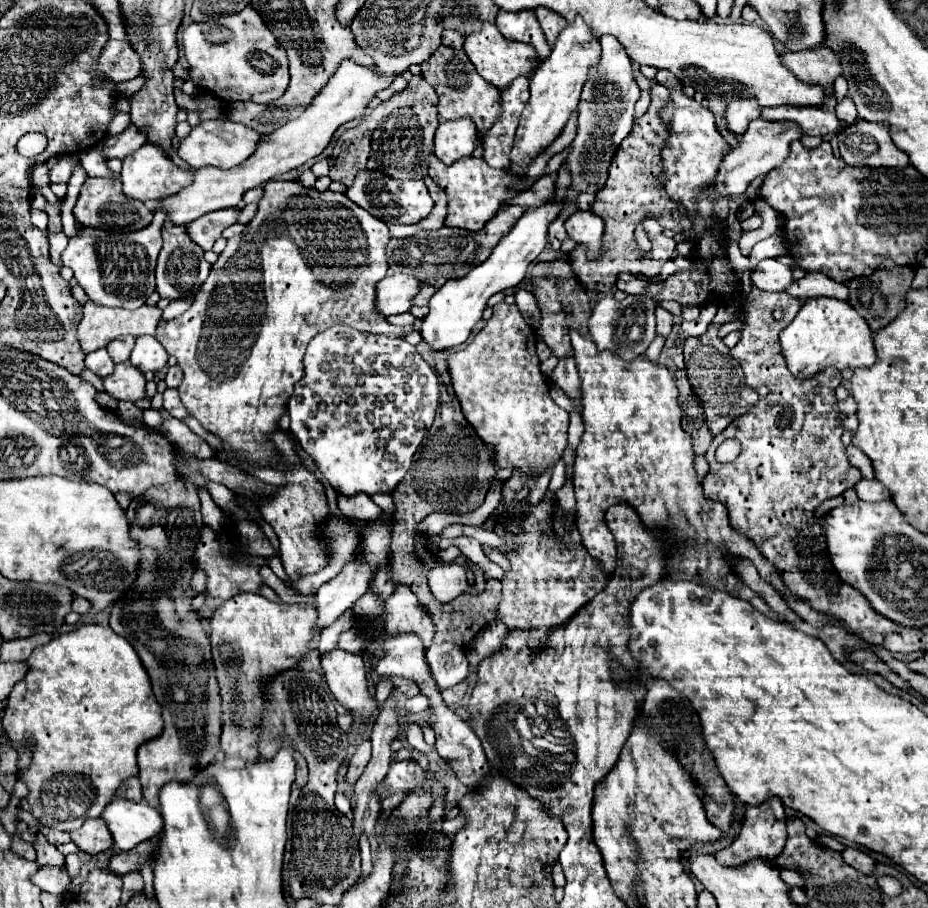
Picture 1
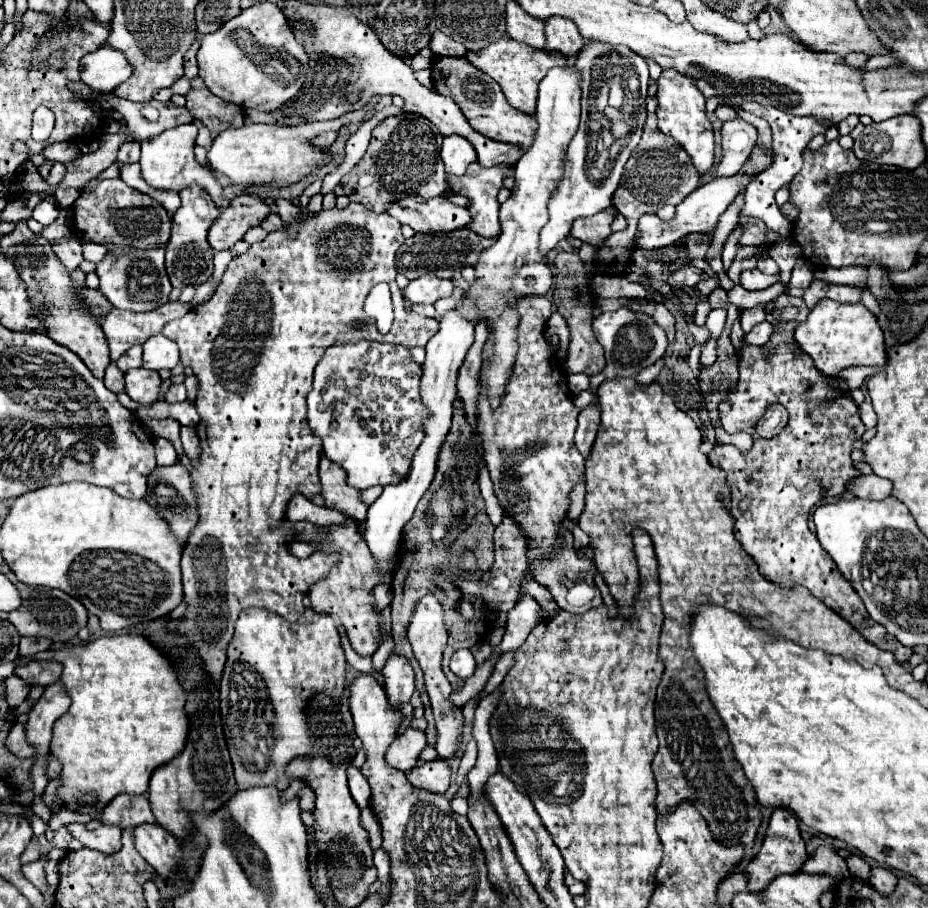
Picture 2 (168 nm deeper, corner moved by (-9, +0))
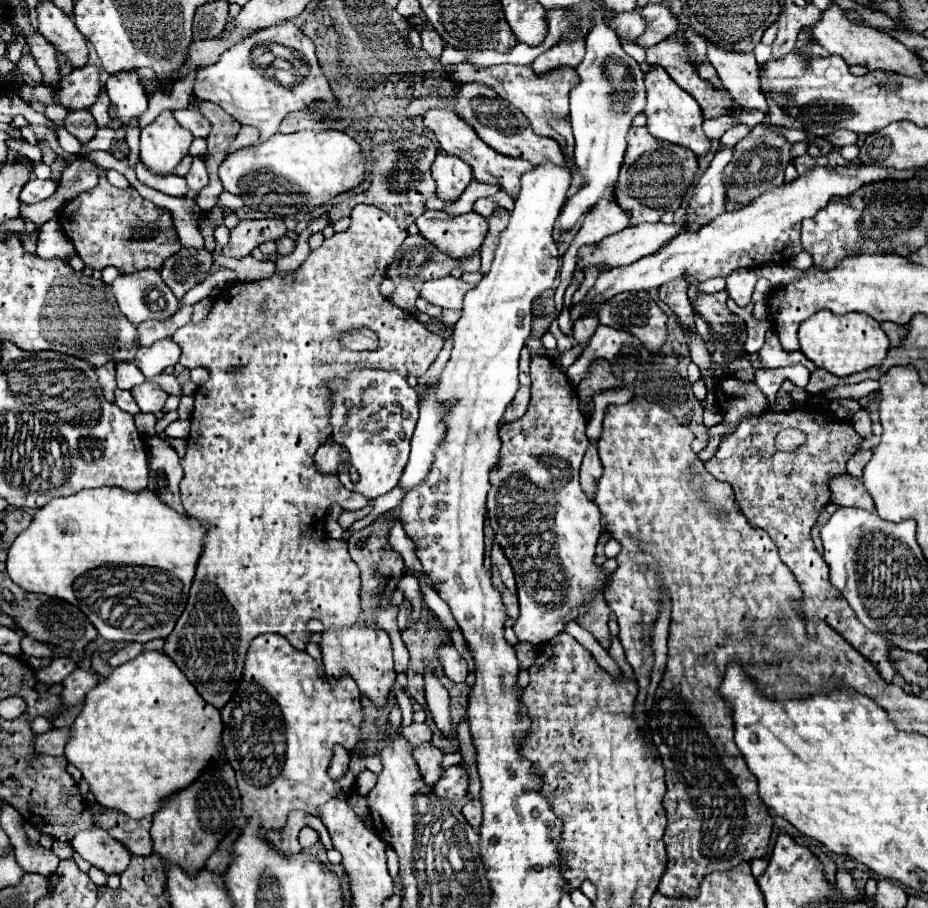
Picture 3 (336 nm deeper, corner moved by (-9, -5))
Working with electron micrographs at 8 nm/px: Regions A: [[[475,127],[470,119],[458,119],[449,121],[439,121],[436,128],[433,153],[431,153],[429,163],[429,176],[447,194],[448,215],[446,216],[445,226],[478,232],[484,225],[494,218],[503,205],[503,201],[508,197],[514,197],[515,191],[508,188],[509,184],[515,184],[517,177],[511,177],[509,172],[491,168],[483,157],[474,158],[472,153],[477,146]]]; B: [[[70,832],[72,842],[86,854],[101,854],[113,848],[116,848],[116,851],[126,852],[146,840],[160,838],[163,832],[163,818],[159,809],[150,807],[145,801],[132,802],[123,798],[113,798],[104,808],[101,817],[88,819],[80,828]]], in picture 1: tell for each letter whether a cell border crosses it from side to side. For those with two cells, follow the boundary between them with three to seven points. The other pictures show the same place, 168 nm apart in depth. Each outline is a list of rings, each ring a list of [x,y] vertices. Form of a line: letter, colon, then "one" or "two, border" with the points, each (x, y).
A: two, border (433, 152), (447, 165), (461, 157), (471, 156)
B: two, border (101, 816), (110, 832), (114, 847)

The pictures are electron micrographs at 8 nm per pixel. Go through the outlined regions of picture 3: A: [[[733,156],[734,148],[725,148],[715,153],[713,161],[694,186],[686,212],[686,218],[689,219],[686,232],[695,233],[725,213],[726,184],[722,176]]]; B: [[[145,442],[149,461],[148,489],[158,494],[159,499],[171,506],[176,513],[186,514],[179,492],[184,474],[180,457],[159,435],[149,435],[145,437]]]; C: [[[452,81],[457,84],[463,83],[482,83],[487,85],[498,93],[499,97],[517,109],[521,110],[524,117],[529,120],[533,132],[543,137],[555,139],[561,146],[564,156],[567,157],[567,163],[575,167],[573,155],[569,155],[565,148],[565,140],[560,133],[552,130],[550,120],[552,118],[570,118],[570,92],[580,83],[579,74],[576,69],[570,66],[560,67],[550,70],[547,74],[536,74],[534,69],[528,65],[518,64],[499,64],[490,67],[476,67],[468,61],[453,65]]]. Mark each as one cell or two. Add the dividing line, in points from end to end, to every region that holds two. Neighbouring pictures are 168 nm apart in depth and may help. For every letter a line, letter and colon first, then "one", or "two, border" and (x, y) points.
A: one
B: one
C: one

